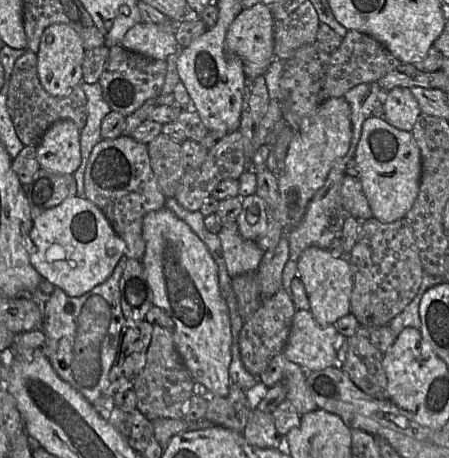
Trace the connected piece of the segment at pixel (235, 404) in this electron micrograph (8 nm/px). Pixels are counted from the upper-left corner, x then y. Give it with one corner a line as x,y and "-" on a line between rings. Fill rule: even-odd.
231,383
226,397
212,395
207,390
207,394
203,398
208,403
204,419
243,433
252,410
245,391

